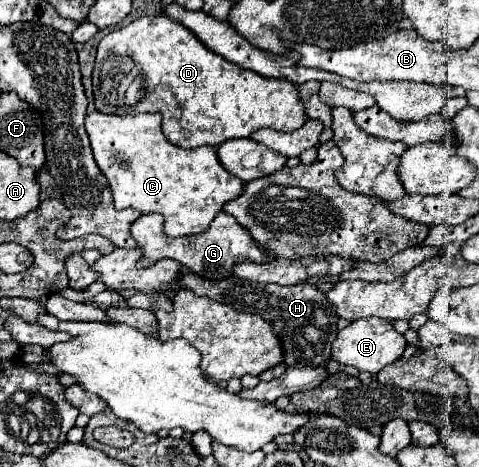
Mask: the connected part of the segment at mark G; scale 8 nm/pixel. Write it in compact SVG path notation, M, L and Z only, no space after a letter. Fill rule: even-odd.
M219 212L211 222L209 230L201 232L199 236L181 236L181 238L169 238L163 234L163 218L159 214L143 214L131 224L131 236L143 254L141 260L137 262L139 268L147 268L147 264L153 264L155 260L161 258L173 258L199 276L205 276L209 280L223 280L229 278L231 266L235 262L265 262L265 254L255 246L247 230L225 212Z

